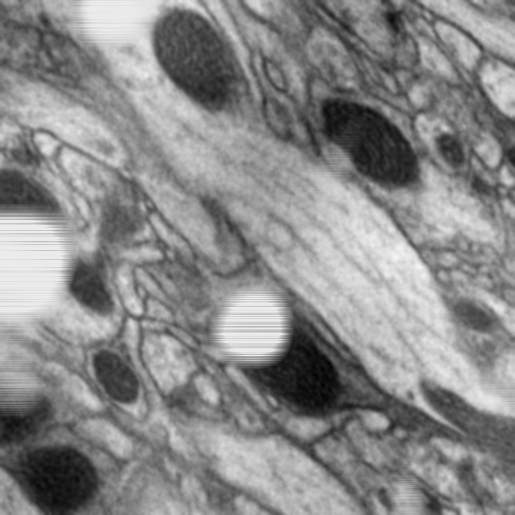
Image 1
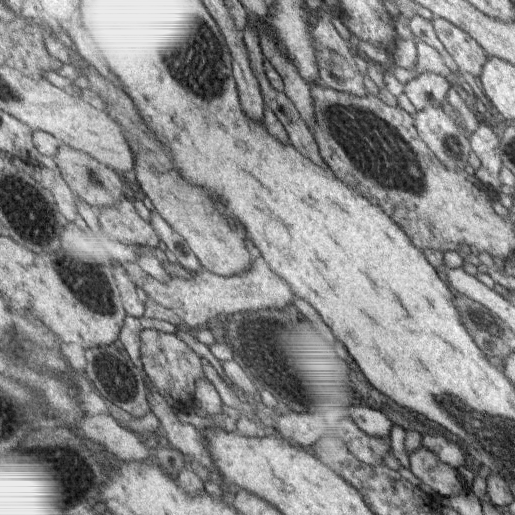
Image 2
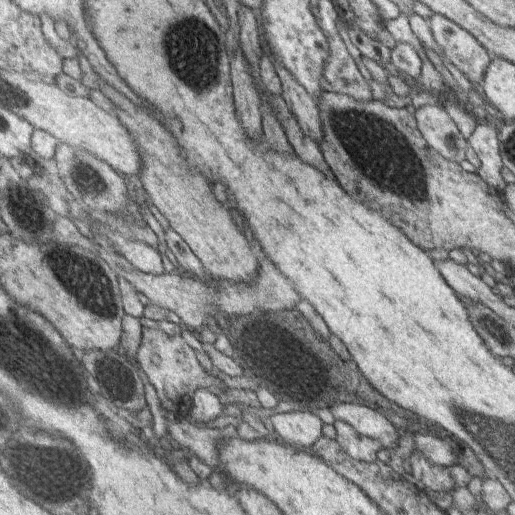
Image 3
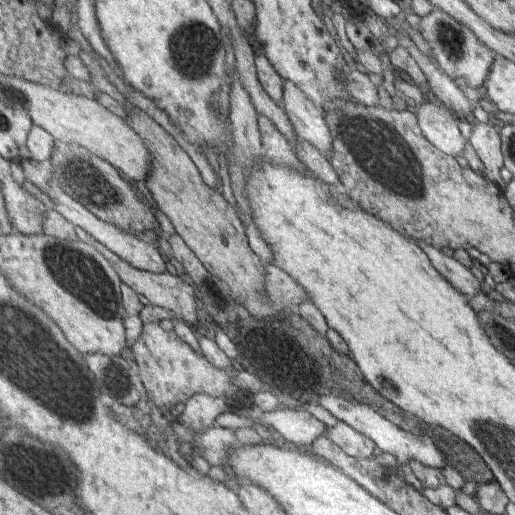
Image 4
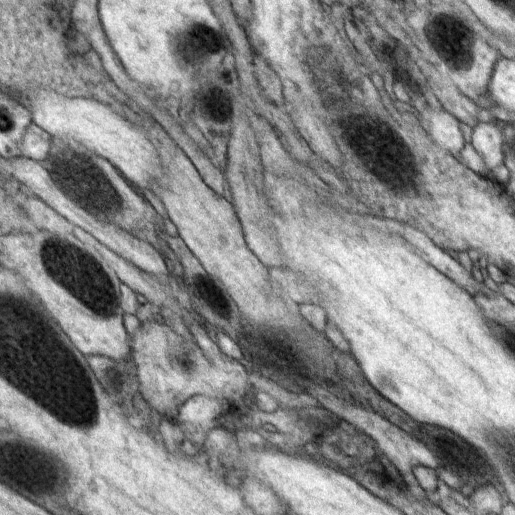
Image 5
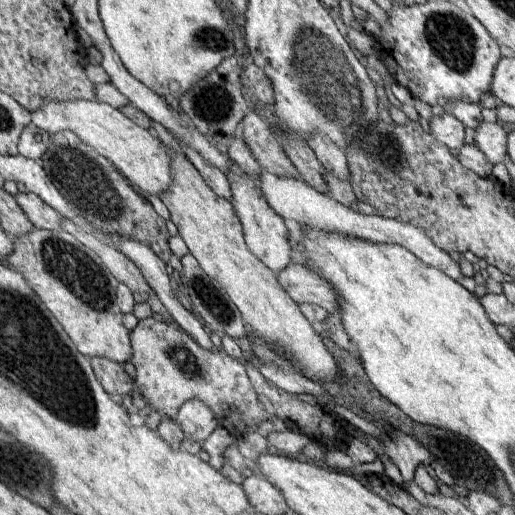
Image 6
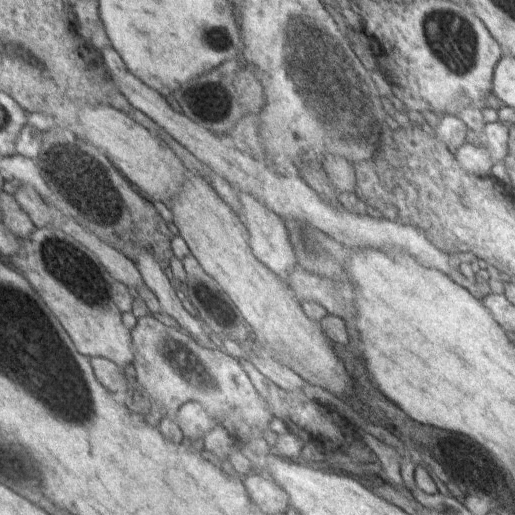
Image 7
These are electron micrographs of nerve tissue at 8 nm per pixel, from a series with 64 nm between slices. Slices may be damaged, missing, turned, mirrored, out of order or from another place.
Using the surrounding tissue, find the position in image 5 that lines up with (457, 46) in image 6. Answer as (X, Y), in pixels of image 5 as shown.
(457, 46)

